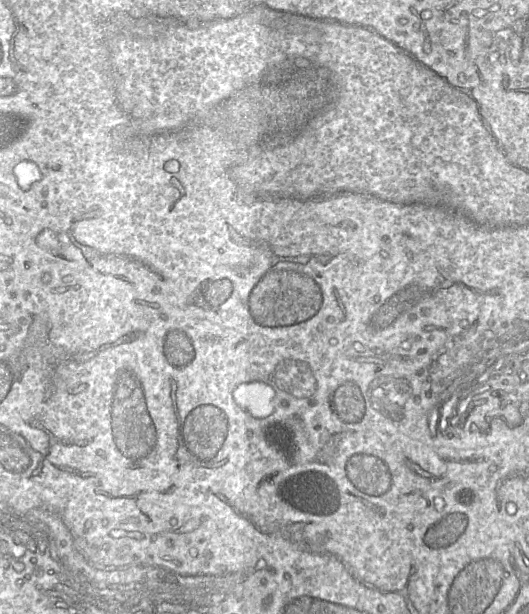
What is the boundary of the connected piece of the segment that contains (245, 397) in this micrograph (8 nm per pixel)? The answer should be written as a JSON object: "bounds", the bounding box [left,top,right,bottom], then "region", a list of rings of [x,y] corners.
{"bounds":[234,382,275,418],"region":[[[247,382],[234,390],[236,404],[253,417],[266,418],[274,411],[275,393],[263,382]]]}

